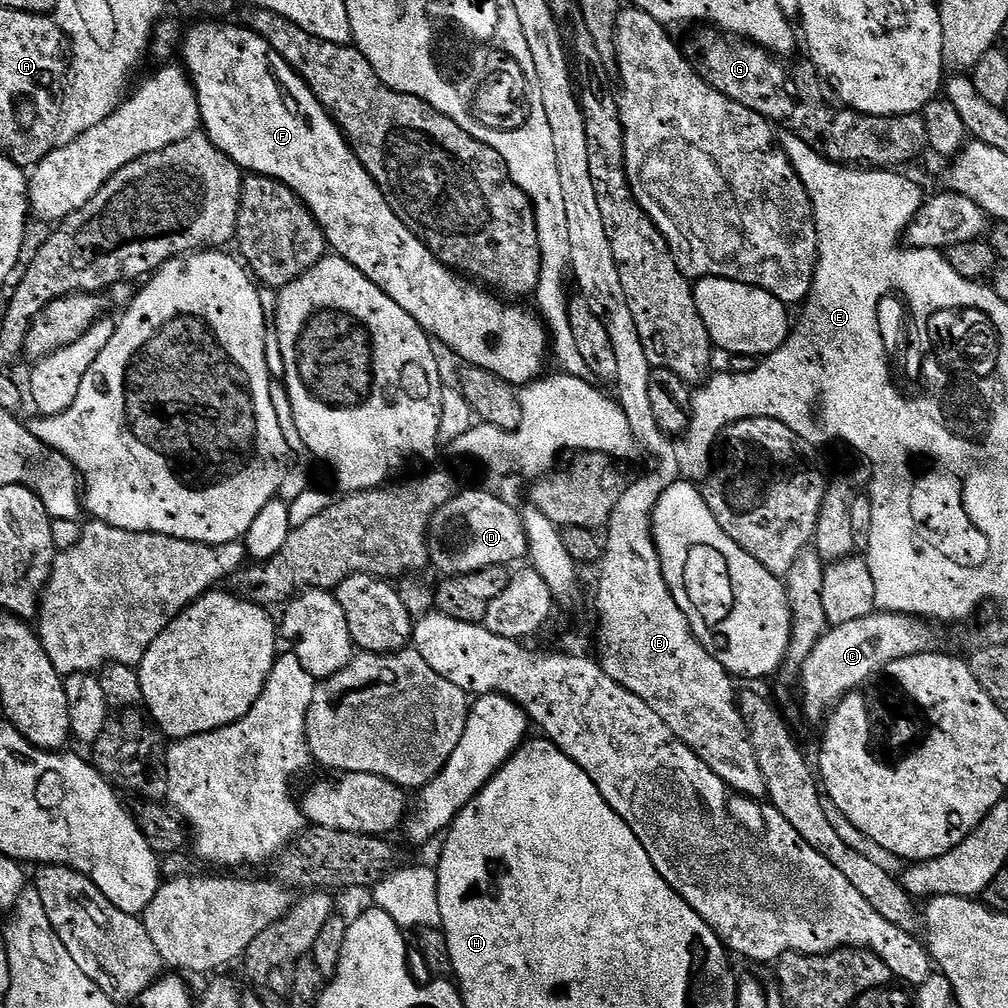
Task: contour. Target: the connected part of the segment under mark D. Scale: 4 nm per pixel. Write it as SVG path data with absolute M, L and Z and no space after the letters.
M457 491L446 506L442 506L432 516L428 526L428 559L431 567L437 568L441 577L465 576L471 572L481 572L490 566L512 566L515 560L524 560L528 555L528 535L524 529L524 517L515 512L506 501L492 492Z

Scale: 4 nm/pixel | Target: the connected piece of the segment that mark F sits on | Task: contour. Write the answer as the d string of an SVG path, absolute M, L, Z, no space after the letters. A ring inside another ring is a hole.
M233 22L193 23L191 25L192 29L190 29L189 32L187 29L186 35L182 40L182 56L184 52L185 60L183 63L186 65L187 71L192 77L192 85L196 87L202 131L204 135L210 138L210 142L214 142L214 146L218 146L218 150L222 150L222 154L229 156L245 173L255 174L257 176L269 176L278 182L282 182L286 186L290 186L290 190L294 190L294 194L298 194L298 198L302 198L304 205L312 211L314 218L319 222L320 228L324 232L324 237L328 240L329 249L331 249L335 255L350 261L358 270L362 270L362 274L366 274L370 278L370 282L377 284L391 300L398 302L398 306L402 306L402 310L406 310L406 314L413 316L433 341L439 342L439 340L441 340L454 355L461 356L461 358L464 359L463 363L465 365L481 368L482 370L490 370L490 374L498 374L498 378L502 378L506 382L517 386L530 384L533 380L541 379L542 373L545 371L545 369L543 370L544 359L549 359L550 356L550 333L548 329L545 328L544 321L540 319L539 315L537 315L535 311L523 312L523 310L516 305L519 303L505 302L499 295L485 290L479 283L473 282L471 279L453 272L452 269L444 265L442 261L400 221L398 214L394 214L394 210L390 206L390 202L382 194L378 182L374 182L374 178L370 178L370 174L364 169L362 162L356 156L356 151L354 151L352 145L349 144L348 138L344 134L344 129L336 123L335 118L332 117L332 113L329 112L328 109L324 107L322 101L316 97L316 93L312 91L311 86L284 61L282 54L278 54L278 50L274 50L274 46L270 46L270 42L266 42L266 38L262 38L257 32L252 31L252 29L247 26L241 26L241 28L239 28L238 25L232 23Z

